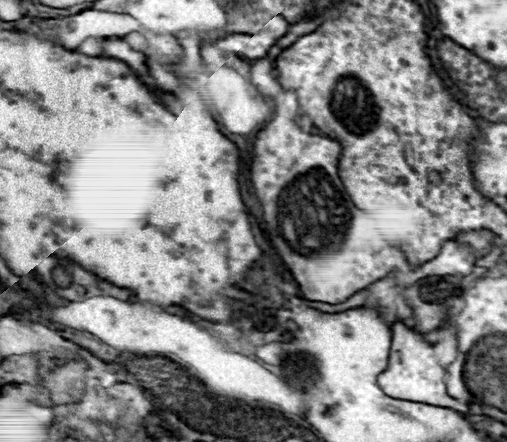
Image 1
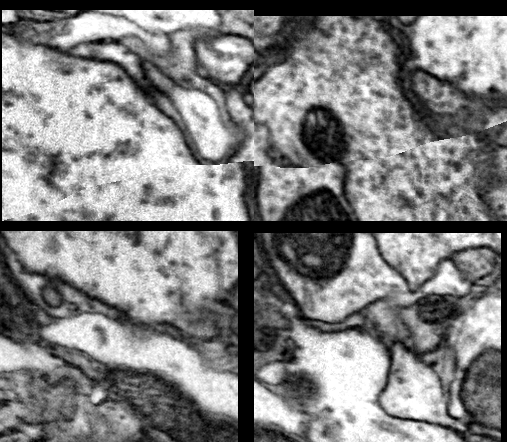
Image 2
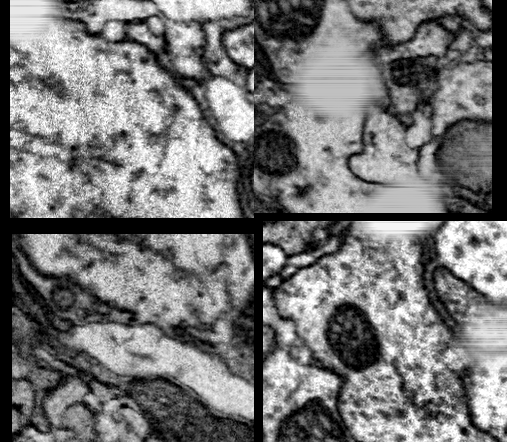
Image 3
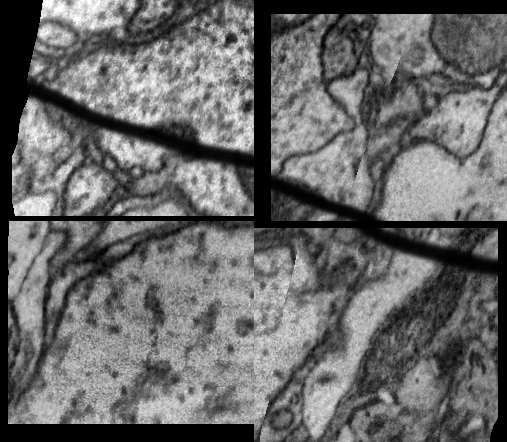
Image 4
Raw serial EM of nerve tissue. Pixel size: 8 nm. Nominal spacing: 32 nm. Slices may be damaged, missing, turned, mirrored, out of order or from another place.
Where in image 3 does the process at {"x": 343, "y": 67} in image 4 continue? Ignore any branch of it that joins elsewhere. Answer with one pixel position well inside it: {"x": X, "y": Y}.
{"x": 453, "y": 24}

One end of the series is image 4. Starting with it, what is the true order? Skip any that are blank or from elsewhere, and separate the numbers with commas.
4, 2, 1, 3

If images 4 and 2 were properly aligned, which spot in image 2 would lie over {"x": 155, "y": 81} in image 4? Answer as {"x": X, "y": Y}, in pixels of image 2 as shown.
{"x": 373, "y": 109}

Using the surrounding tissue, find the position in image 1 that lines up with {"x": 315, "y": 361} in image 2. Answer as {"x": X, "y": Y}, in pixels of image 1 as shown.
{"x": 315, "y": 341}

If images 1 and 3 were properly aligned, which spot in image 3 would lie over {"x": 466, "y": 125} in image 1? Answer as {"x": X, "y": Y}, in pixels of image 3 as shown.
{"x": 464, "y": 358}

